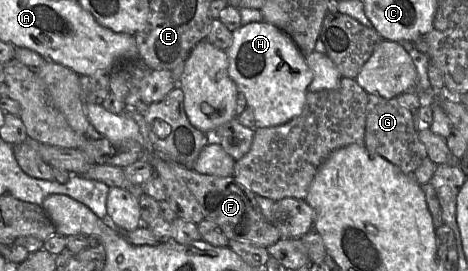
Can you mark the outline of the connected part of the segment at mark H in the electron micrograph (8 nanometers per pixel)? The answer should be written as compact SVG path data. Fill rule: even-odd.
M262 22L242 25L232 33L233 41L226 50L228 73L252 109L258 128L288 123L304 108L313 73L304 54L294 41L276 26Z

